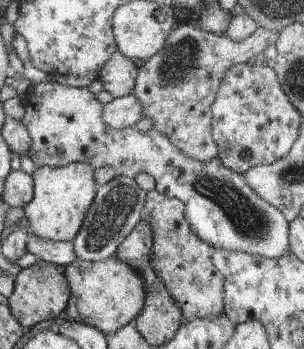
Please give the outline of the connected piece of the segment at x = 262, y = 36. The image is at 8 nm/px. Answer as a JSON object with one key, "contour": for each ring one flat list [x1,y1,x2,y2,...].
{"contour":[[195,21,178,24,167,40,166,47,140,67,134,94,143,104,145,117,150,117,154,122,153,128,167,134,171,141,186,154,198,160,210,160,216,156,217,148,209,133,209,105,216,96,215,91,218,91,222,77,231,66,244,64,251,57,261,56,262,51,275,43,275,39,277,39,277,31,262,27,257,27,249,37,236,42,225,34,214,34,201,29]]}

